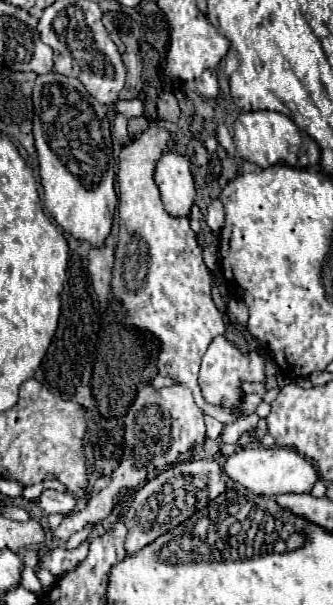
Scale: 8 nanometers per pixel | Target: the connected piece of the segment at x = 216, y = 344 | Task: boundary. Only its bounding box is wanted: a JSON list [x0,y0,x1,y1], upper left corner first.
[198,336,266,408]

